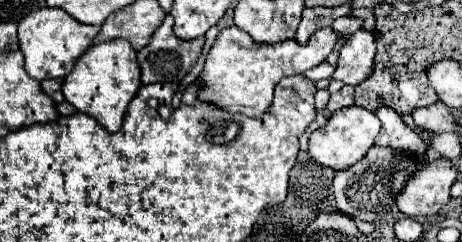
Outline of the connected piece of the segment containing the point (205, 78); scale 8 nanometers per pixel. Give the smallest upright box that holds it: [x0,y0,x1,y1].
[197,26,337,116]

